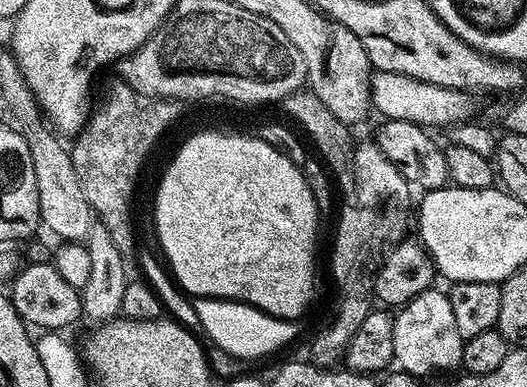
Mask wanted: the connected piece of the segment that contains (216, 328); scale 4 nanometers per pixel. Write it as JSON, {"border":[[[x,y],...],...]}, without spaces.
{"border":[[[197,296],[191,304],[202,323],[204,335],[232,356],[238,356],[240,359],[255,361],[255,359],[270,355],[292,342],[300,331],[298,327],[300,325],[295,320],[267,315],[256,307],[241,303],[239,300]]]}

